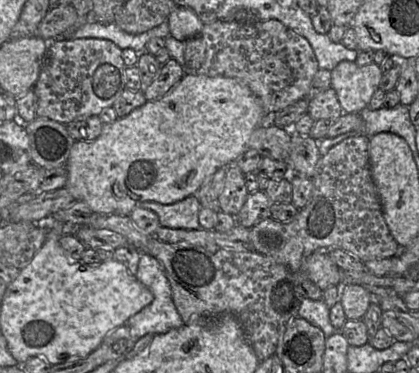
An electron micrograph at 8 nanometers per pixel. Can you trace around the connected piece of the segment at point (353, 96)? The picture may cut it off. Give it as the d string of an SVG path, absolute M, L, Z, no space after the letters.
M341 61L331 71L331 87L336 91L344 113L360 113L368 107L374 92L379 88L382 75L380 65L374 62L359 66L356 62Z

